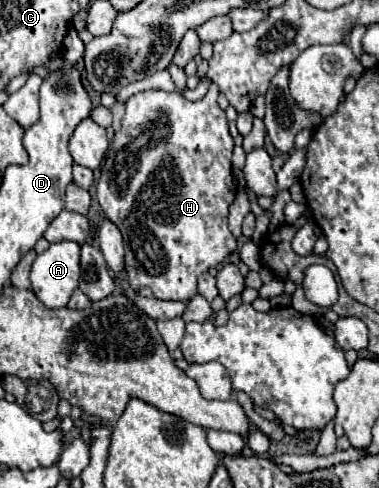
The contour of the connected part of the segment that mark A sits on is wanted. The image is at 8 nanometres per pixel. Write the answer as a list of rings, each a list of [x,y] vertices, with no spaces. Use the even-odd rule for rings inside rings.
[[[73,241],[53,243],[45,253],[37,255],[37,259],[35,259],[33,267],[31,267],[33,293],[49,309],[65,307],[69,303],[71,293],[79,285],[79,273],[81,273],[81,269],[79,269],[79,245],[73,243]]]

